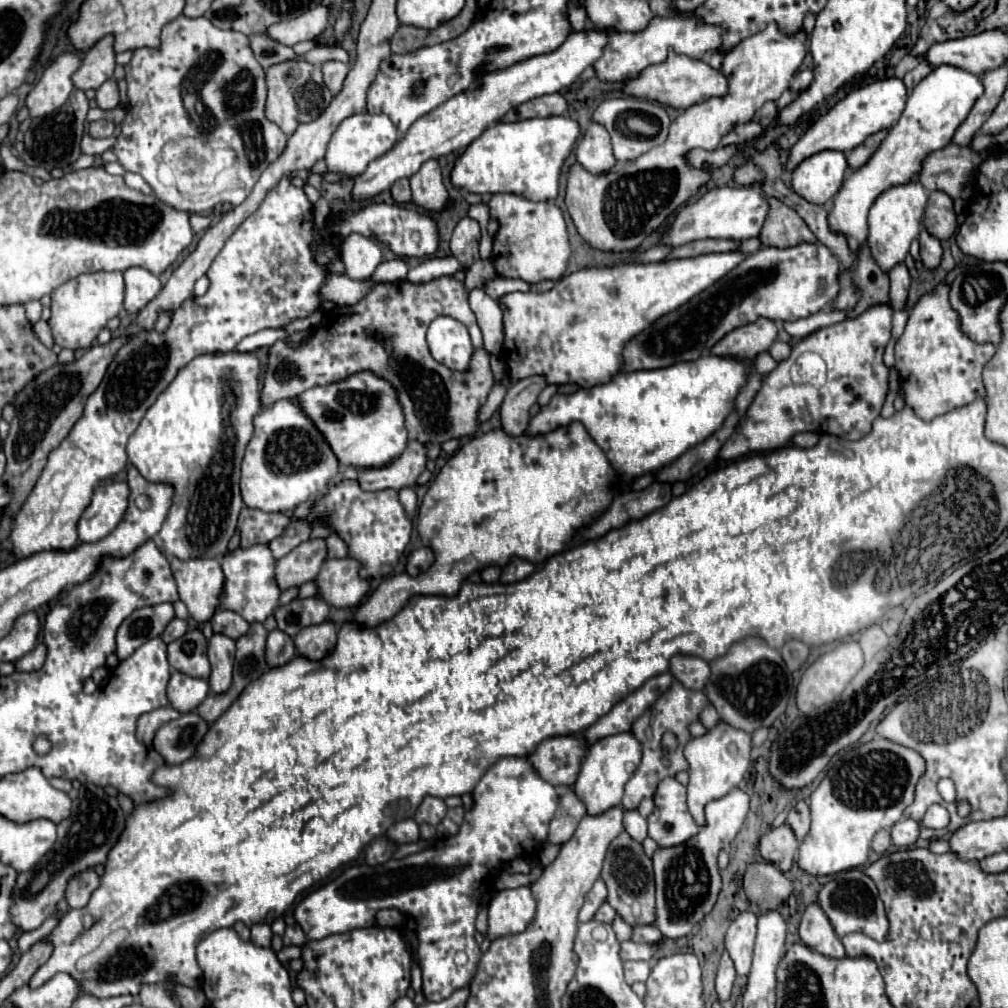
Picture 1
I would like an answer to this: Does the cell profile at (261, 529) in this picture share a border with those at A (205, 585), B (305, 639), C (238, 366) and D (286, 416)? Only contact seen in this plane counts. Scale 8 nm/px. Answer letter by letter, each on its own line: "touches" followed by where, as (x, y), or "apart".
A: apart
B: apart
C: touches (238, 517)
D: touches (264, 510)

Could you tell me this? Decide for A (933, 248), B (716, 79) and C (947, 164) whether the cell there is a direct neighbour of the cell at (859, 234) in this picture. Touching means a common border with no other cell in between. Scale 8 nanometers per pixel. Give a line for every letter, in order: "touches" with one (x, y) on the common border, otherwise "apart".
A: apart
B: apart
C: touches (929, 154)

